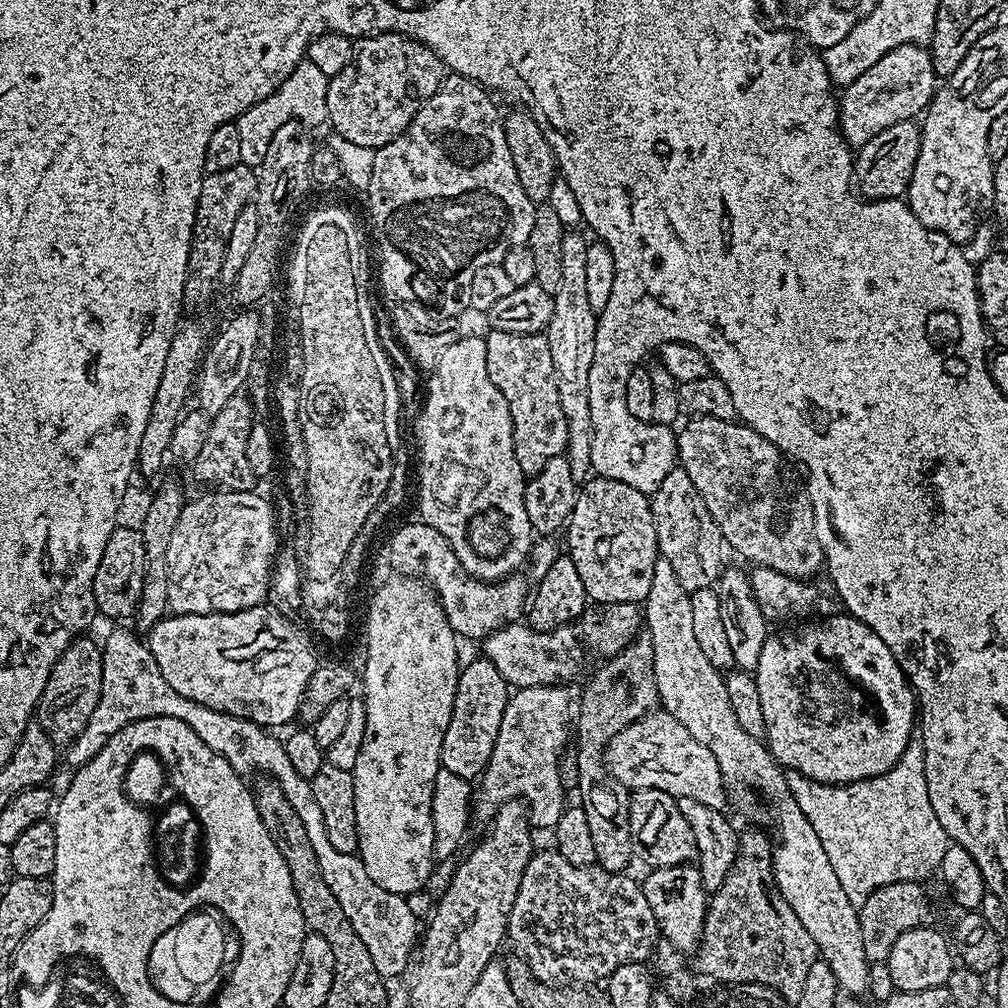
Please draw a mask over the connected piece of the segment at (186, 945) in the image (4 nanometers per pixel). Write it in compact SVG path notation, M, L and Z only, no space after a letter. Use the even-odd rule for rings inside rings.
M207 906L197 908L189 912L188 917L181 922L178 930L170 933L170 944L172 940L172 980L176 984L182 984L190 988L196 988L200 996L215 997L219 993L223 983L228 978L232 965L236 963L240 953L240 935L233 932L232 924L218 911L217 908Z

